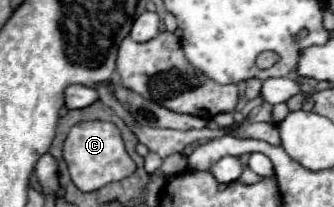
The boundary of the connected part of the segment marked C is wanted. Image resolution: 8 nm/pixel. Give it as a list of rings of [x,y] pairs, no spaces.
[[[82,121],[76,123],[64,143],[64,159],[68,163],[68,171],[72,177],[72,183],[80,191],[96,191],[108,183],[120,181],[134,173],[136,165],[130,159],[130,155],[124,149],[122,135],[114,123],[106,121]]]

